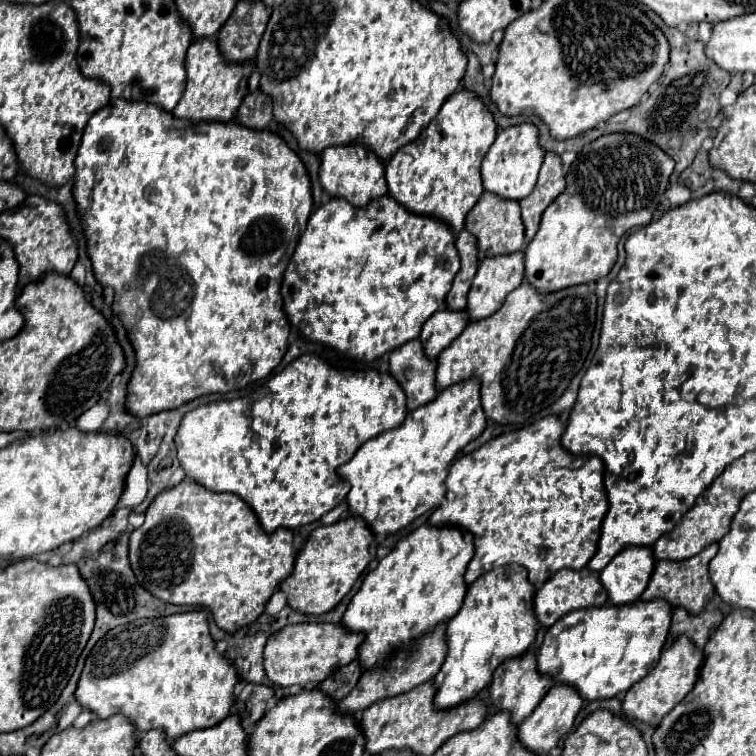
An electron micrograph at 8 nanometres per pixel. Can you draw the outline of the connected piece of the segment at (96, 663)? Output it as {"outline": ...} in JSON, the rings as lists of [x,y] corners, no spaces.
{"outline":[[[191,611],[159,619],[137,619],[133,623],[119,625],[107,631],[105,637],[95,643],[93,651],[85,659],[75,699],[83,709],[95,713],[97,719],[107,719],[115,713],[121,713],[139,731],[163,729],[165,739],[173,743],[177,737],[189,731],[213,727],[223,717],[227,717],[233,705],[235,685],[237,673],[233,665],[215,651],[205,611]]]}

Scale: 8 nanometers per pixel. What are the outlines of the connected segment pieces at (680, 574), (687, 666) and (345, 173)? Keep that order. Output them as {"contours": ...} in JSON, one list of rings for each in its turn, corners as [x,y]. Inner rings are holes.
{"contours":[[[[717,543],[709,545],[699,555],[695,555],[693,559],[687,559],[687,561],[657,561],[655,571],[649,579],[649,585],[641,593],[639,599],[643,599],[643,601],[665,599],[671,607],[683,607],[689,615],[699,615],[701,611],[705,611],[705,607],[713,595],[713,585],[709,581],[707,565],[715,553],[717,553]]],[[[687,637],[673,639],[661,651],[661,659],[649,671],[649,675],[643,677],[637,685],[633,685],[633,689],[629,689],[625,693],[623,703],[621,703],[623,713],[631,719],[637,719],[637,721],[643,721],[643,723],[657,727],[661,723],[661,719],[693,689],[701,663],[703,663],[703,651],[701,649],[693,649],[693,643]]],[[[347,145],[347,147],[325,149],[325,153],[321,153],[319,183],[329,193],[329,197],[345,199],[353,207],[365,207],[371,201],[375,201],[387,193],[385,167],[363,145]]]]}

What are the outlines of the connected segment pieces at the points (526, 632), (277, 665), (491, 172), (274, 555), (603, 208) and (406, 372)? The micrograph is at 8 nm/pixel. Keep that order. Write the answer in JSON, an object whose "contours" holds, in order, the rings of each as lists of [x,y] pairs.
{"contours":[[[[519,565],[497,567],[469,585],[463,607],[447,623],[447,657],[433,677],[435,709],[453,709],[477,697],[489,685],[497,665],[527,651],[537,633],[533,593],[535,587],[527,583],[527,573]]],[[[301,623],[287,625],[273,633],[263,651],[263,669],[267,679],[279,687],[317,685],[325,681],[333,671],[347,665],[357,657],[357,645],[361,643],[359,633],[349,633],[343,625],[331,623]]],[[[529,123],[507,127],[497,135],[497,139],[489,147],[489,151],[481,163],[483,187],[485,187],[485,191],[489,191],[501,199],[521,201],[535,189],[535,181],[537,181],[541,163],[543,163],[543,149],[537,143],[537,127],[529,125]]],[[[183,479],[179,485],[159,493],[145,513],[145,523],[131,533],[129,561],[137,581],[153,597],[171,605],[201,605],[211,609],[219,629],[235,633],[243,625],[253,623],[265,609],[269,597],[279,583],[289,577],[297,549],[293,547],[293,533],[277,529],[267,535],[251,511],[251,507],[233,493],[213,493],[195,481]]],[[[611,133],[595,139],[593,143],[587,143],[565,177],[565,191],[561,193],[561,197],[557,197],[557,201],[553,201],[553,205],[549,205],[549,209],[545,209],[545,217],[541,219],[539,231],[535,233],[533,241],[525,247],[527,283],[535,287],[537,293],[547,295],[575,285],[595,283],[597,279],[605,277],[617,261],[619,239],[629,229],[651,223],[659,197],[667,189],[667,181],[673,167],[673,159],[667,153],[661,153],[661,149],[653,149],[653,145],[641,141],[639,137]]],[[[419,339],[405,343],[401,349],[395,349],[389,357],[391,377],[401,385],[407,395],[407,411],[419,409],[421,405],[435,399],[437,389],[433,385],[435,361],[429,361],[423,353]]]]}

